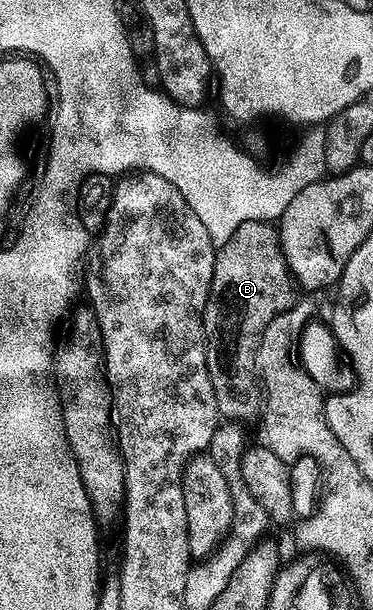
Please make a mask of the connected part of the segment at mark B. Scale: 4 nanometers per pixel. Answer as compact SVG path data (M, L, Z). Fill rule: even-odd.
M246 221L234 229L225 243L219 244L214 261L214 273L204 306L204 334L206 336L206 365L214 385L214 397L221 416L228 421L255 420L262 411L262 384L258 378L256 351L260 347L260 334L282 313L298 301L292 292L294 280L280 250L280 237L271 222Z

